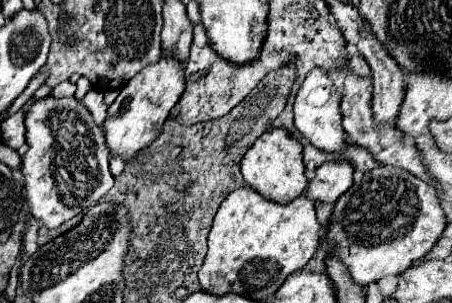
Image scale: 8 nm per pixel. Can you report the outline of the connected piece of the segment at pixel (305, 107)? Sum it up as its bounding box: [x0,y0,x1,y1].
[294,68,348,152]

